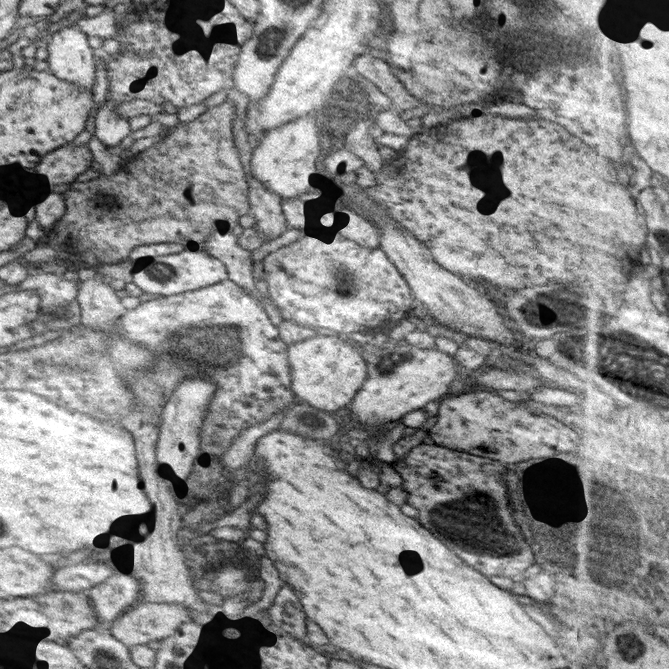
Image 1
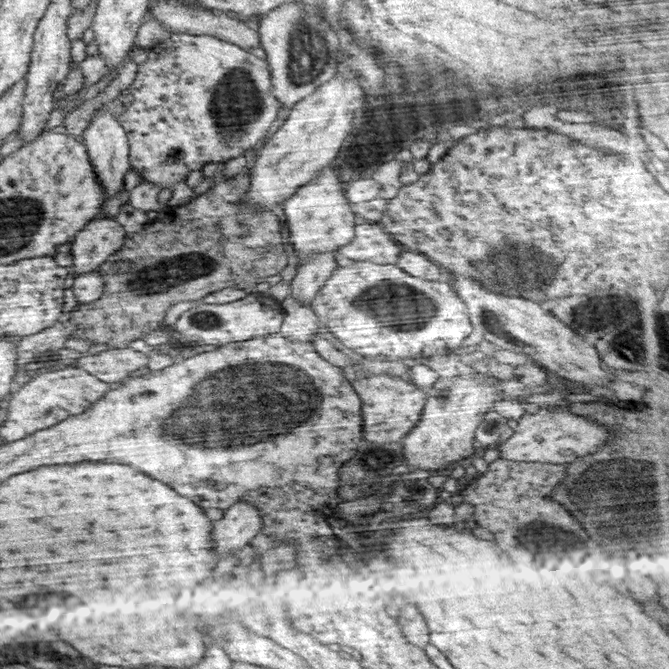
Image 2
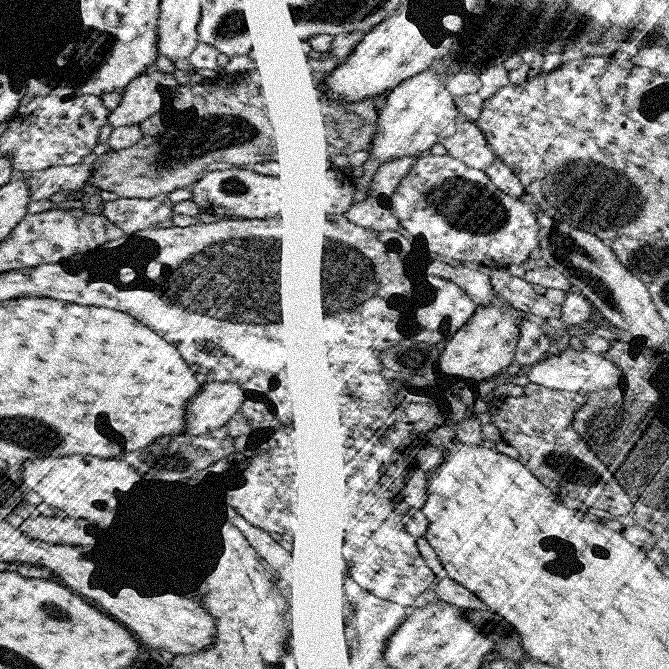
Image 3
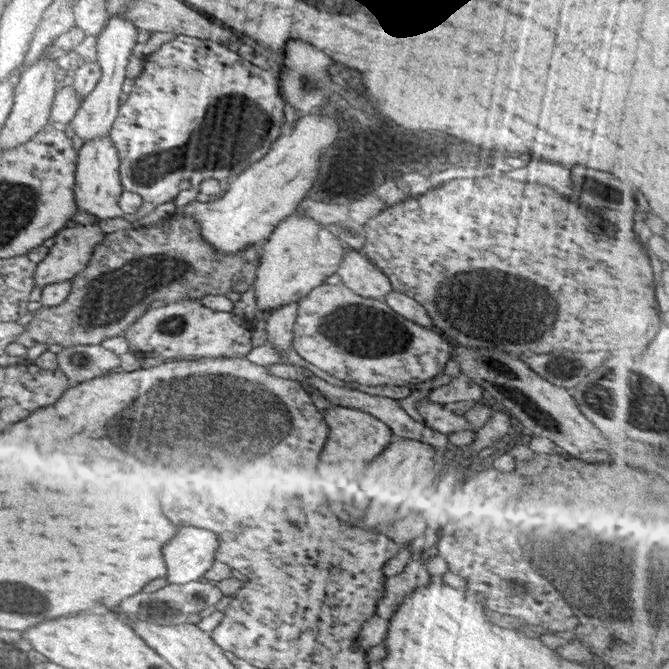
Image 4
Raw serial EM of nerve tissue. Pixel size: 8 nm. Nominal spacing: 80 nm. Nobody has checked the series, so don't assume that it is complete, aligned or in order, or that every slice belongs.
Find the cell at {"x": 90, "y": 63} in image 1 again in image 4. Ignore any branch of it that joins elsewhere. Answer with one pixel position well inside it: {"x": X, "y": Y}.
{"x": 96, "y": 187}

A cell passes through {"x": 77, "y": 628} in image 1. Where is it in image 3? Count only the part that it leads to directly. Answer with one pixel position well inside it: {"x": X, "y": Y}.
{"x": 39, "y": 528}

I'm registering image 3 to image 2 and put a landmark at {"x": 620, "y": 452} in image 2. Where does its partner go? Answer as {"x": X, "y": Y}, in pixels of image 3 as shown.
{"x": 651, "y": 397}

